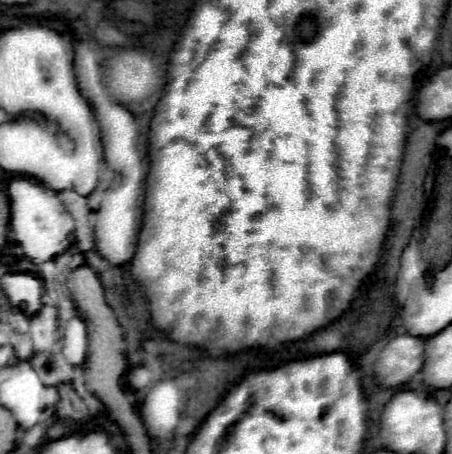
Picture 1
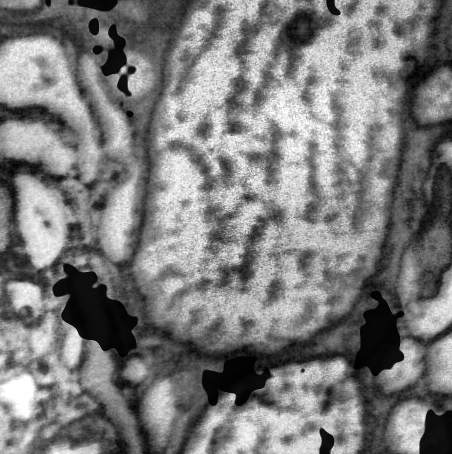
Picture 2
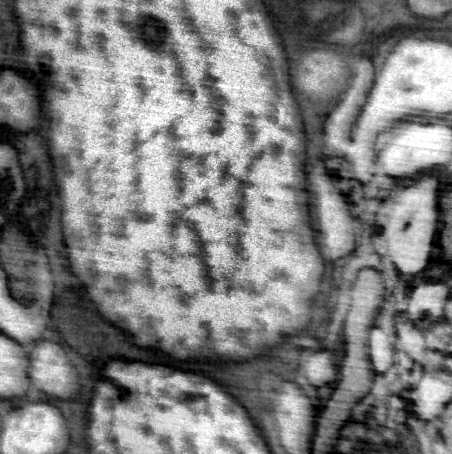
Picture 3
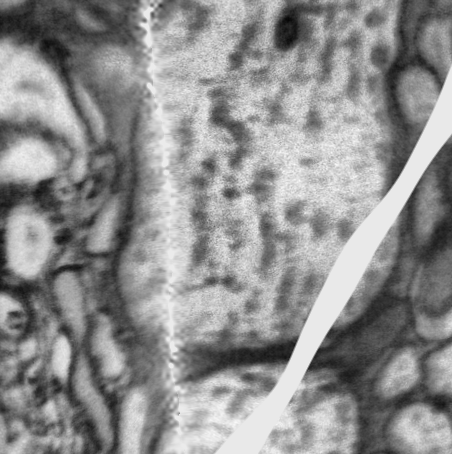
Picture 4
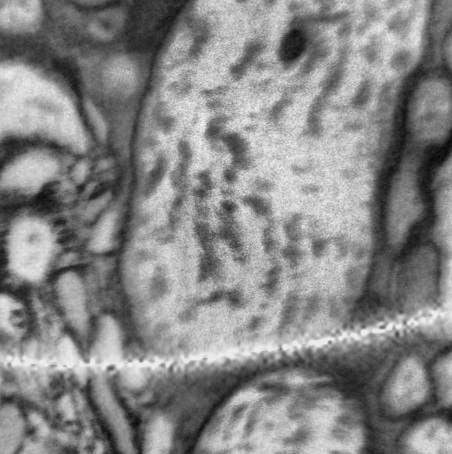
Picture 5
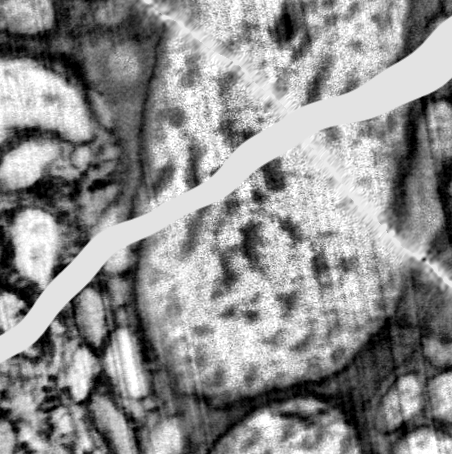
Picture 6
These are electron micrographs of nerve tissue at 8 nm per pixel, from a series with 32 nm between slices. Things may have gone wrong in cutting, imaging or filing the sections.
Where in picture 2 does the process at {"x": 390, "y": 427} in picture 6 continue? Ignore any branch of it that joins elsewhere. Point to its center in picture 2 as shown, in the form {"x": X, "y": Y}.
{"x": 403, "y": 367}

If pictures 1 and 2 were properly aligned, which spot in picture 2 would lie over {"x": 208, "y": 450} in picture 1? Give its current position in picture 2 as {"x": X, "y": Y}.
{"x": 206, "y": 440}

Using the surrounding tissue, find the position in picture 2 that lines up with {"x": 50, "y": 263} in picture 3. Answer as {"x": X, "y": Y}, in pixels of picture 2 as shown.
{"x": 401, "y": 263}

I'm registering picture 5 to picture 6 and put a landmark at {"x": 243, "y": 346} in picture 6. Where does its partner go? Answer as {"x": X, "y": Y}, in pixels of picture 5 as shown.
{"x": 222, "y": 335}

